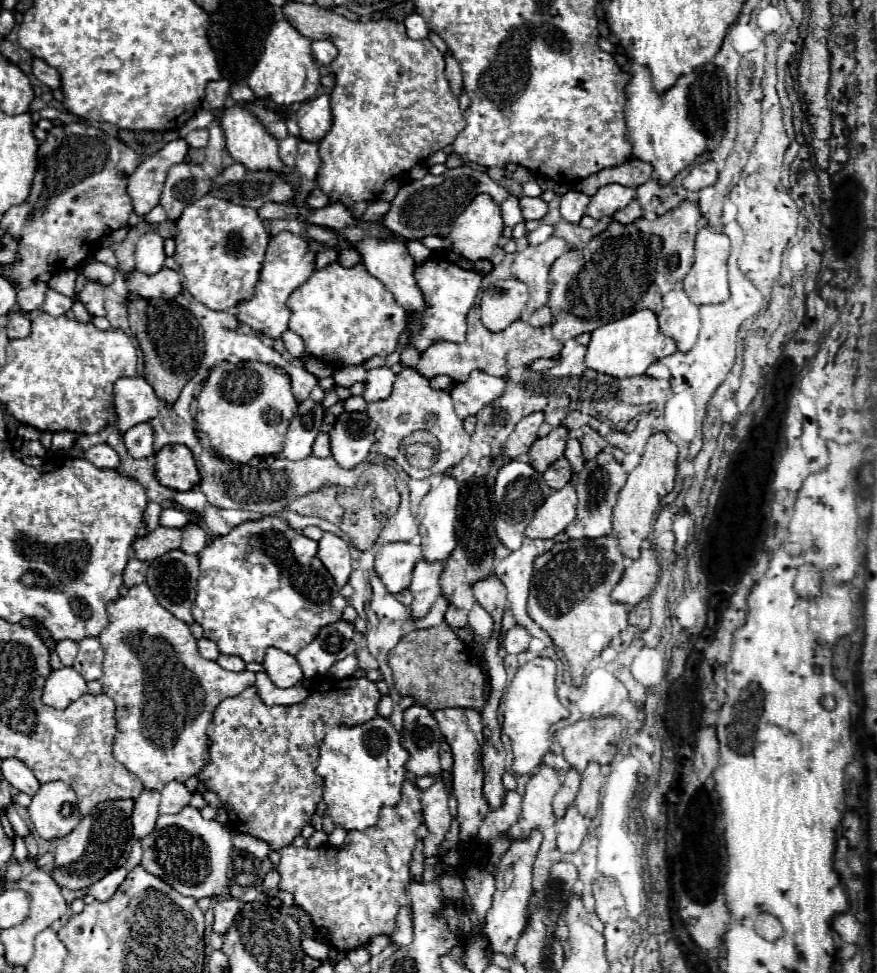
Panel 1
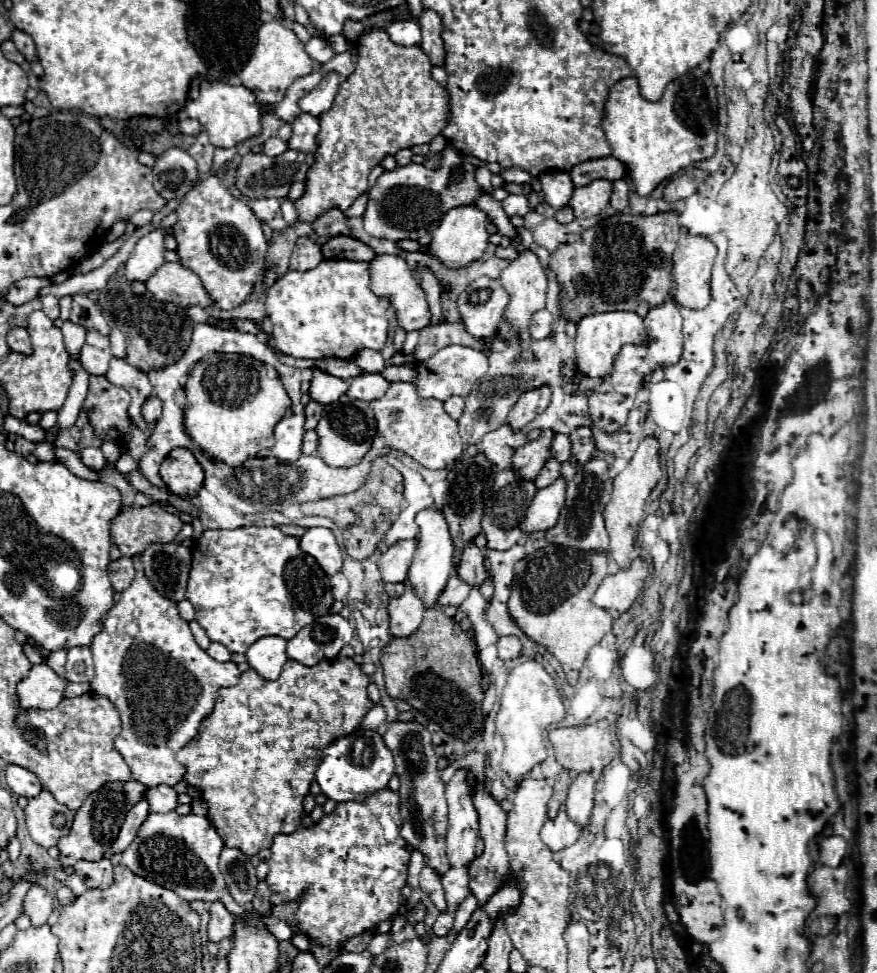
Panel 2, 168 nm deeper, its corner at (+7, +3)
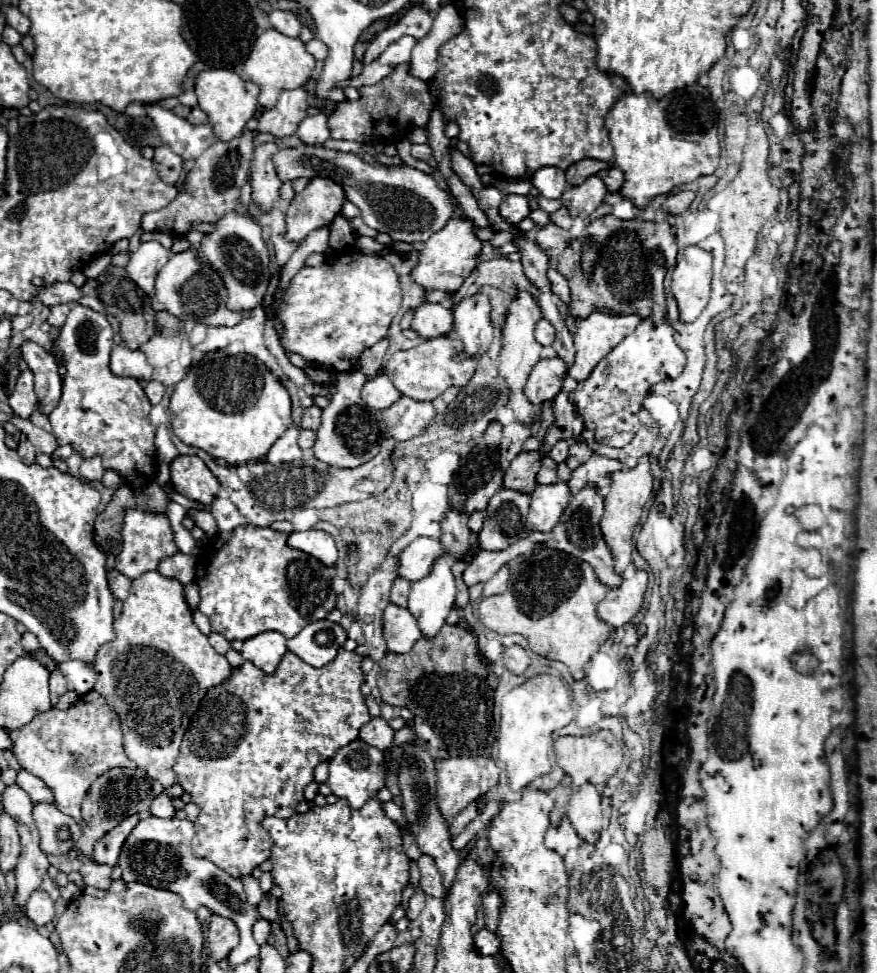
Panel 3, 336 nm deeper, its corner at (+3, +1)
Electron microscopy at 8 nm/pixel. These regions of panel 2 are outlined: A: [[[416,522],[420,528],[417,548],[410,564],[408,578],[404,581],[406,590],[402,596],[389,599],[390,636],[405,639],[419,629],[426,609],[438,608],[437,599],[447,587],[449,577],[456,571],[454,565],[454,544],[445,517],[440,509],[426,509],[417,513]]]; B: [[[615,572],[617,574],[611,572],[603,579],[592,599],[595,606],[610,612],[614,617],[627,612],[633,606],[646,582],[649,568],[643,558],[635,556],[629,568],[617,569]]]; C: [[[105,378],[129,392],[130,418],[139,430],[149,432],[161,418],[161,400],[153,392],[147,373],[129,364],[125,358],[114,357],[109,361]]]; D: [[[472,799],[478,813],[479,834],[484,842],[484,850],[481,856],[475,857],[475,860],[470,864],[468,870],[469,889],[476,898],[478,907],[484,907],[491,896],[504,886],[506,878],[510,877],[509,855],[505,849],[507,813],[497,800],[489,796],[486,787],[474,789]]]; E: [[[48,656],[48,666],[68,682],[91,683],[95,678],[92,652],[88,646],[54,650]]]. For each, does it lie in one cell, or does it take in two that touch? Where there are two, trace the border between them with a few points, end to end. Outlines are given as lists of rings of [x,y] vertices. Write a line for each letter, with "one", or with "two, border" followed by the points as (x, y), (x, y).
A: two, border (406, 581), (412, 587), (413, 593), (421, 601), (421, 605), (425, 609)
B: one
C: two, border (153, 392), (141, 406), (142, 418), (149, 429)
D: one
E: two, border (66, 650), (65, 664), (65, 678)

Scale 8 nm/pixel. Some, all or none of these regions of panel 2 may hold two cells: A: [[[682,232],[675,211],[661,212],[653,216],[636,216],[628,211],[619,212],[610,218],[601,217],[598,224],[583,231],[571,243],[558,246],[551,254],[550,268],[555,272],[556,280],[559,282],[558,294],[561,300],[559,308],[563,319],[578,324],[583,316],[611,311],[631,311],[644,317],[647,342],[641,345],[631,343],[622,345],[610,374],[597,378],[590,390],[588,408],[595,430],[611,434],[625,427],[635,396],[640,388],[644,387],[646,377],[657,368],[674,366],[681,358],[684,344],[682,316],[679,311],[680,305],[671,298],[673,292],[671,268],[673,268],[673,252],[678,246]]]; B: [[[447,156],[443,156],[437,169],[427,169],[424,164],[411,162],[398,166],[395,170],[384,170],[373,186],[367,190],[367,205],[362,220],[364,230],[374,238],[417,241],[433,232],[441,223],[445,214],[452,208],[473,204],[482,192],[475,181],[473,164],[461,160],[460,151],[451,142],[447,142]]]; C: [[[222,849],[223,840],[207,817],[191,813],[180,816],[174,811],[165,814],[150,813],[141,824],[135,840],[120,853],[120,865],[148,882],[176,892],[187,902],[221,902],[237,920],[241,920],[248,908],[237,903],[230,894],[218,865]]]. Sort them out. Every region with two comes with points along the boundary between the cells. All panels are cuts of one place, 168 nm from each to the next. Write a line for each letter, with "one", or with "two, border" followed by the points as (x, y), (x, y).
A: two, border (670, 298), (652, 307), (644, 317)
B: one
C: one

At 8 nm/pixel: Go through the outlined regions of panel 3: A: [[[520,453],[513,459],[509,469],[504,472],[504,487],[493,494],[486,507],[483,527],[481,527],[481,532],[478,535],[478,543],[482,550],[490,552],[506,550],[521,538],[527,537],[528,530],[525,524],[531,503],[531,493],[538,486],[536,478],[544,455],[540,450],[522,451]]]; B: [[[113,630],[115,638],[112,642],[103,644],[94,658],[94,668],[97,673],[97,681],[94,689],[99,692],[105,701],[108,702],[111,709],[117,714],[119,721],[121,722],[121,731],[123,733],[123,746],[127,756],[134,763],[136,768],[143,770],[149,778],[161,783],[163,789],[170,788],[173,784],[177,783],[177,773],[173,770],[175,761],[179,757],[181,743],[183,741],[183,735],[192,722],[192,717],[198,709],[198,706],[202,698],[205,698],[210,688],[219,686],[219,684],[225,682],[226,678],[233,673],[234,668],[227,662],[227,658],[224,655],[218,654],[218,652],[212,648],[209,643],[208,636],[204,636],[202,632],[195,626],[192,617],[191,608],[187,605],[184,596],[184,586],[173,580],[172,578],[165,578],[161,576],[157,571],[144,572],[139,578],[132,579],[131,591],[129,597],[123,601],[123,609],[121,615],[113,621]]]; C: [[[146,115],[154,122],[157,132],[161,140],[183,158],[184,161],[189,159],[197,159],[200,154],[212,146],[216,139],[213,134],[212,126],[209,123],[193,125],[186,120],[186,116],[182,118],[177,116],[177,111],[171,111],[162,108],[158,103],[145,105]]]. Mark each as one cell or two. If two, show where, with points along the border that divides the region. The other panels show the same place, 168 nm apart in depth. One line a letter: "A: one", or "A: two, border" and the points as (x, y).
A: two, border (504, 487), (518, 489), (530, 494)
B: one
C: one

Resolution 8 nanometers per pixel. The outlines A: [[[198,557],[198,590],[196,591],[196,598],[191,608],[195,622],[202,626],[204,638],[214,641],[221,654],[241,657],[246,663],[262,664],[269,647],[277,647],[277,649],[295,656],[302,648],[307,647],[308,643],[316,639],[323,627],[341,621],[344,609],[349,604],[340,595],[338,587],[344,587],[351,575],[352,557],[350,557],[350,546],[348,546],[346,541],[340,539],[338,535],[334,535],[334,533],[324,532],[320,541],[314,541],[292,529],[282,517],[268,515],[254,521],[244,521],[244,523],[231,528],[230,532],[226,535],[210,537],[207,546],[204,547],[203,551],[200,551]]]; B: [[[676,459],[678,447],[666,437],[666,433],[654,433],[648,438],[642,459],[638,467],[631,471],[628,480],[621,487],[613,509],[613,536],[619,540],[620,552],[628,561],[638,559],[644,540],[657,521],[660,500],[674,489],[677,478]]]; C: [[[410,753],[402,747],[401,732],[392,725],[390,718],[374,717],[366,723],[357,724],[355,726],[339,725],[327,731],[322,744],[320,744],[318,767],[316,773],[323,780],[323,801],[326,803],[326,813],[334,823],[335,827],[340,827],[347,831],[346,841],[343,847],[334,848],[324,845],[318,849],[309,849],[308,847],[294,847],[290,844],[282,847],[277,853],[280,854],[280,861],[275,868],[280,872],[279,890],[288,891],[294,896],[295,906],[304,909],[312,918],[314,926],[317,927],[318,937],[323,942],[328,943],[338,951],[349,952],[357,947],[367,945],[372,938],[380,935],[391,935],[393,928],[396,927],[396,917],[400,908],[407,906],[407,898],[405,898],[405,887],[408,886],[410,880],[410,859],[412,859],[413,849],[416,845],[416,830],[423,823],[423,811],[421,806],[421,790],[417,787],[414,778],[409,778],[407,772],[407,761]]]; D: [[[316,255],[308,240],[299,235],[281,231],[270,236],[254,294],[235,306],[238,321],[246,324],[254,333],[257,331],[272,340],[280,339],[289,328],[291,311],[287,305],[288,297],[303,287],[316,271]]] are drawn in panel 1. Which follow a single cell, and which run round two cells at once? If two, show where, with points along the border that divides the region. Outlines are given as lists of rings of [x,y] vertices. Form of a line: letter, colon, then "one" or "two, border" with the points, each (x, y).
A: two, border (318, 541), (317, 558), (332, 577), (337, 587)
B: one
C: two, border (409, 778), (402, 783), (400, 800), (394, 806), (385, 806), (373, 826), (347, 832)
D: one

